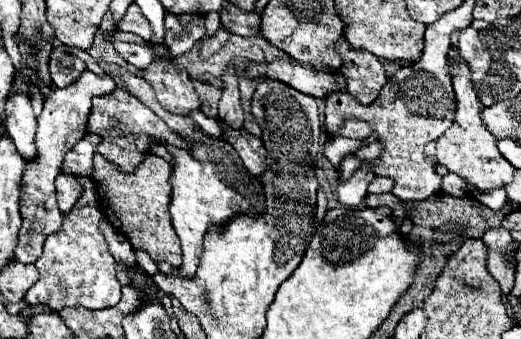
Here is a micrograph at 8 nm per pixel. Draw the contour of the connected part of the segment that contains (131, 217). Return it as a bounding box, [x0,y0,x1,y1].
[94,153,182,267]

